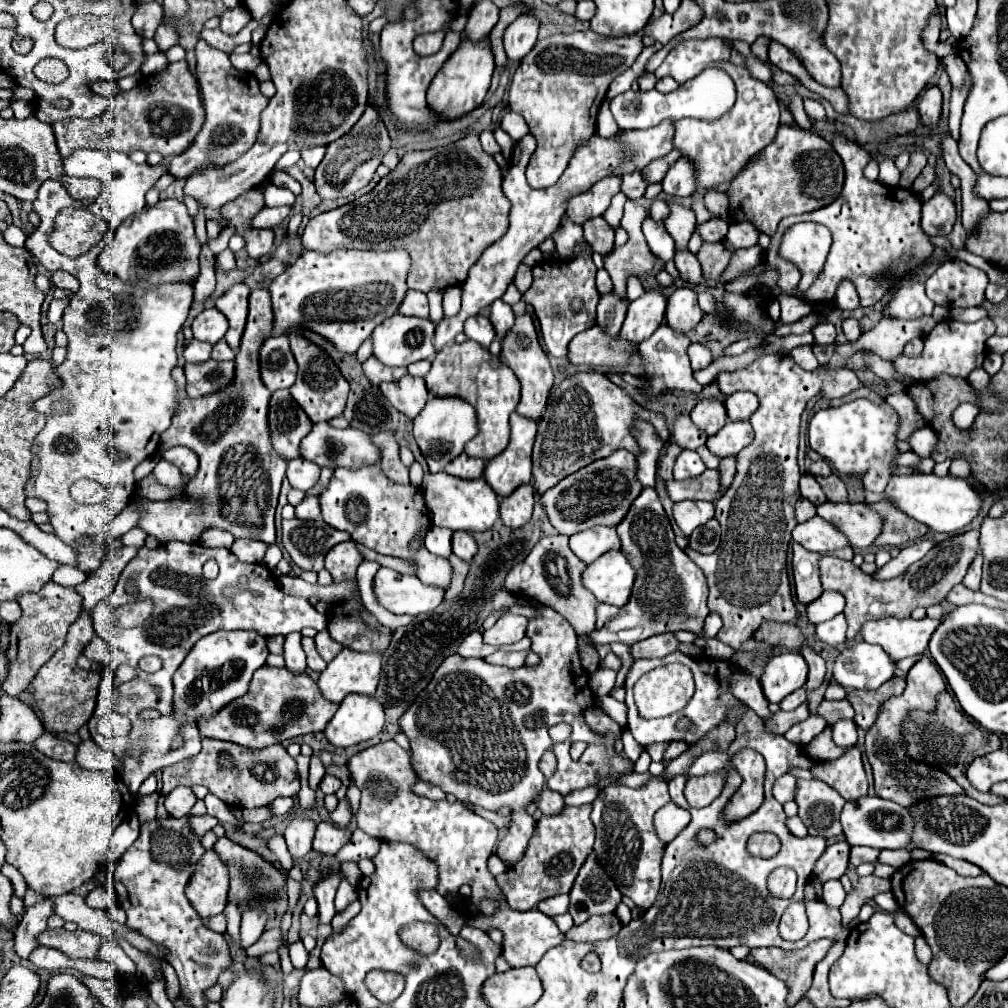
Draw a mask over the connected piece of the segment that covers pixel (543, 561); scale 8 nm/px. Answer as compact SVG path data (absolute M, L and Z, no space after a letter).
M567 536L541 538L529 556L523 562L515 564L515 568L511 568L511 572L505 576L505 588L517 598L553 608L563 618L567 618L577 634L589 634L595 628L595 608L599 602L595 596L591 596L591 592L587 592L587 588L583 588L583 572L587 564L571 552L567 540Z

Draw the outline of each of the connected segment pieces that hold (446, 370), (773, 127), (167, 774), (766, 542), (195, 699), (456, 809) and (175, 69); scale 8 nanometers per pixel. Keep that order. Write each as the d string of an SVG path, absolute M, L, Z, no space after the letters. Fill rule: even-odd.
M471 340L445 346L435 356L425 382L433 396L459 396L477 410L479 434L465 446L469 456L489 460L505 450L509 442L509 416L519 404L519 380L503 362L495 360L487 348ZM491 362L495 362L495 366L491 366Z
M731 62L709 64L709 68L721 68L727 74L731 74L737 86L737 104L735 110L731 110L717 122L705 122L695 118L683 118L675 122L673 146L681 152L683 158L687 158L695 166L695 190L699 194L717 190L719 184L729 182L737 174L741 174L749 160L775 140L779 130L779 102L771 86L753 80L743 66L733 66Z
M203 740L203 748L197 756L181 760L163 770L163 788L159 796L167 796L177 786L207 786L211 794L221 798L233 808L261 808L271 804L279 796L293 796L299 790L297 764L281 744L267 746L263 750L251 750L233 742Z
M769 354L761 356L753 364L749 364L743 370L737 370L733 374L721 372L717 376L719 388L725 396L737 392L737 390L749 390L757 394L759 408L749 420L755 430L755 440L743 448L743 452L737 454L737 474L733 484L727 488L723 498L715 502L715 518L719 518L719 524L723 528L723 540L721 546L709 554L695 554L695 550L687 548L687 556L703 570L707 582L709 582L709 610L717 612L723 620L723 628L719 630L719 640L731 644L735 650L741 646L743 640L749 640L758 629L763 620L773 620L779 623L793 622L797 620L797 610L791 600L789 590L789 578L787 578L787 546L791 542L791 532L797 526L795 518L795 502L799 500L799 466L797 466L797 446L799 446L799 418L807 406L807 402L823 392L827 398L843 398L851 392L855 392L861 386L867 386L861 382L853 370L839 368L839 370L827 370L825 366L819 366L813 372L807 372L799 368L789 356L781 354Z
M219 630L203 636L187 654L185 662L173 676L175 684L175 708L177 718L195 718L213 714L231 700L247 692L253 672L265 664L269 656L267 638L259 636L253 630Z
M393 740L369 746L349 760L351 780L361 790L361 804L357 816L357 826L379 838L395 840L417 846L425 856L429 856L439 866L437 892L447 894L459 890L461 884L469 884L473 894L471 902L479 908L481 898L497 898L501 894L495 878L487 870L487 860L497 846L497 828L489 820L481 818L473 810L465 808L463 802L449 804L447 800L427 800L415 796L411 786L417 776L411 768L411 756Z
M187 60L169 64L169 68L157 76L143 76L137 88L121 92L113 104L95 118L65 118L55 122L57 148L61 158L71 156L77 148L93 150L117 150L117 152L161 152L163 156L183 152L191 146L193 138L201 130L205 110L199 100L197 82L187 66Z

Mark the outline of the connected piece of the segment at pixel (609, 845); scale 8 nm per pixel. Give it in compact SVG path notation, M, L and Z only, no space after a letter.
M659 777L649 780L648 788L627 788L623 784L609 782L593 800L591 820L597 830L593 850L597 852L599 862L605 866L609 876L619 886L621 894L629 896L635 906L643 910L647 910L659 894L661 858L665 852L665 844L655 832L653 816L669 800L667 782Z

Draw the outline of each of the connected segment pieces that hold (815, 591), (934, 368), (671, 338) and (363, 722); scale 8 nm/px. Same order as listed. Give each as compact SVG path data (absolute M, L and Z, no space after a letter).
M793 544L793 580L795 580L797 600L801 604L817 600L823 592L817 566L819 558L821 554L805 550L801 544Z
M953 318L937 322L937 326L925 336L925 348L921 356L917 358L907 358L901 356L897 358L895 370L899 376L913 378L913 380L927 380L937 374L949 374L957 378L967 378L973 370L983 366L983 360L987 358L987 340L995 334L995 324L991 318L983 318L973 324L957 322Z
M663 322L661 328L655 330L651 338L647 338L639 344L641 360L645 362L645 368L651 374L651 380L649 380L651 388L645 390L645 394L657 396L661 392L671 392L675 388L685 390L685 392L701 392L701 384L697 384L697 380L693 378L693 370L689 366L689 356L687 356L689 344L691 344L691 340L687 336L675 334L675 330L667 326L667 322Z
M349 694L327 724L325 734L331 744L341 748L369 740L383 728L383 710L383 704L375 696Z

